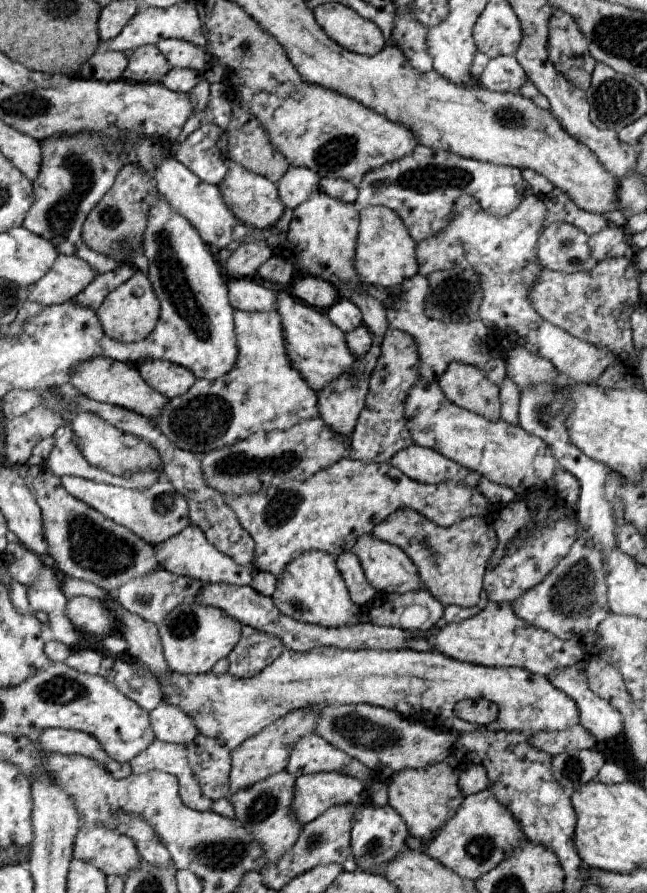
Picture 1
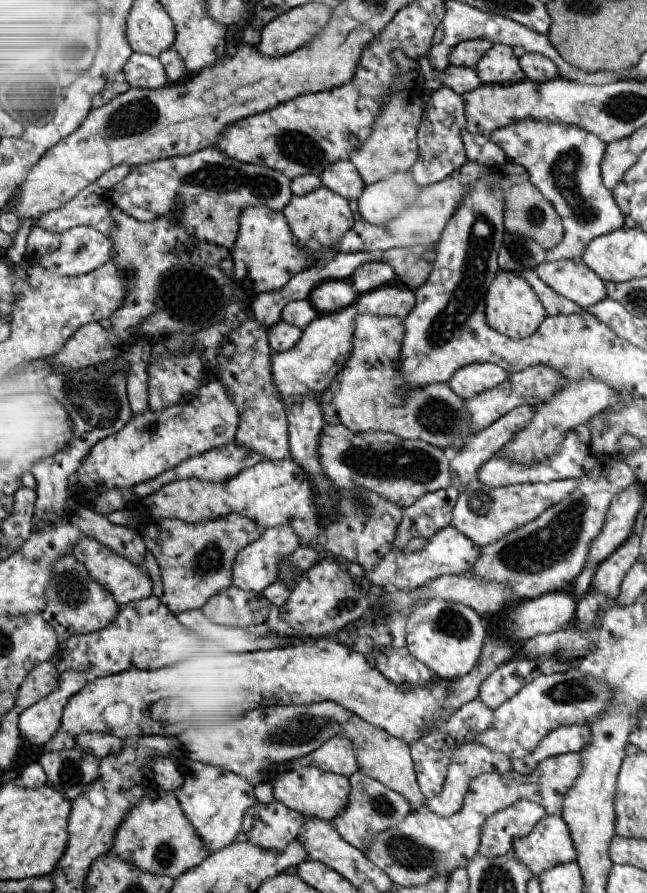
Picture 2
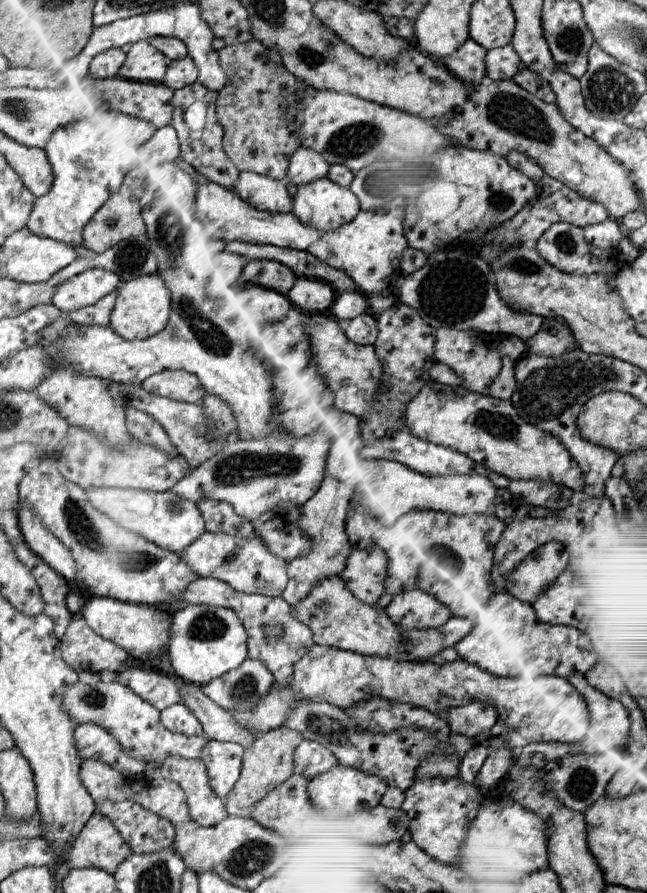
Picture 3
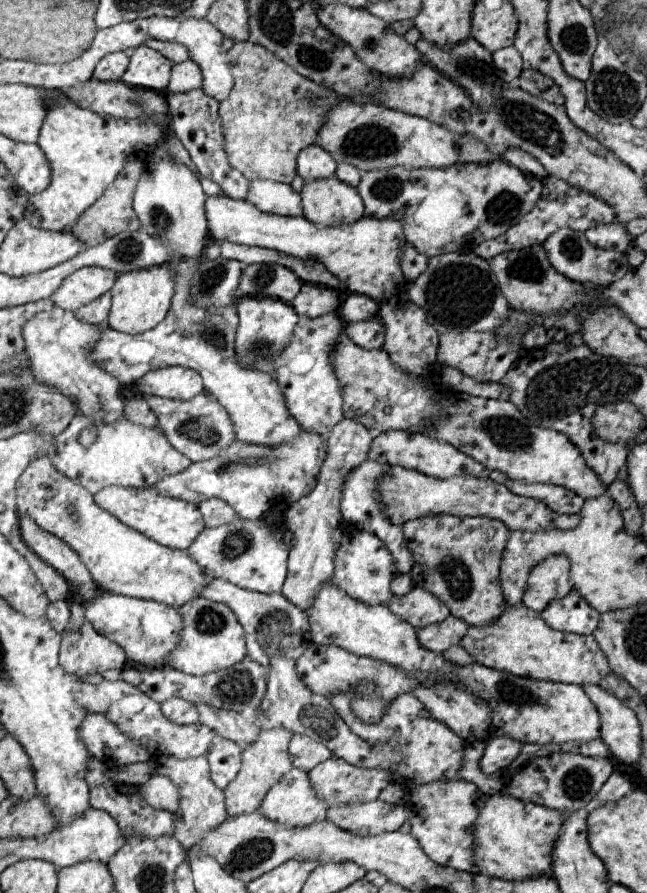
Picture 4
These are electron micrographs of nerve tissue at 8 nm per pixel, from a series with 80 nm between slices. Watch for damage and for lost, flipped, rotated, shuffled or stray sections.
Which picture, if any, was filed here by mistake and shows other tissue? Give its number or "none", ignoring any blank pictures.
none

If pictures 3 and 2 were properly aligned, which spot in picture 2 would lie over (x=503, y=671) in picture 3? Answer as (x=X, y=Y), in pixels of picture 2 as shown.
(x=148, y=667)

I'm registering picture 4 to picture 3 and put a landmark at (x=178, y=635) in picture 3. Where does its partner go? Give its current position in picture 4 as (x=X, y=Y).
(x=174, y=630)

